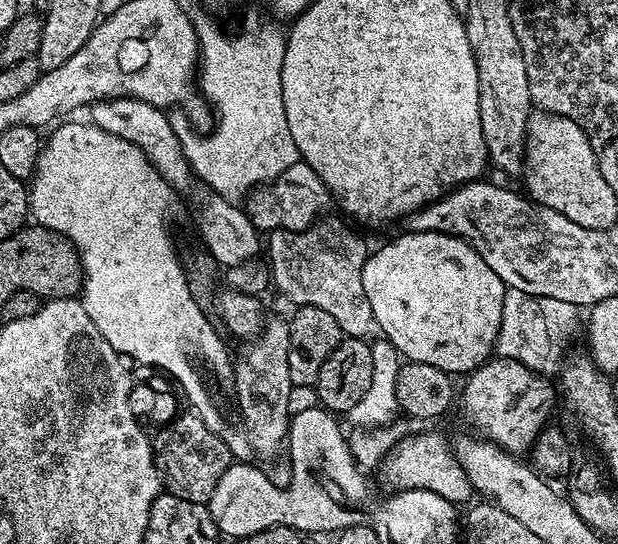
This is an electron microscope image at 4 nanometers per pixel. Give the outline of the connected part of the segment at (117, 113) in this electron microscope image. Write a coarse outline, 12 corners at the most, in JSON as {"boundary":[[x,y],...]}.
{"boundary":[[132,96],[90,105],[90,123],[133,142],[172,189],[193,171],[170,115]]}

